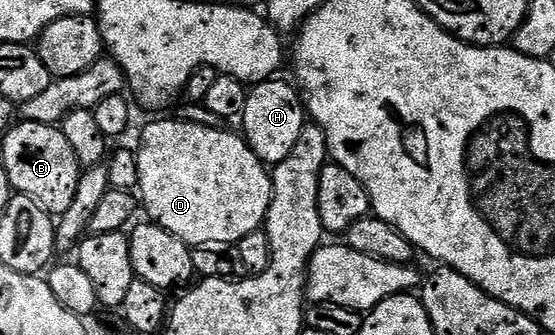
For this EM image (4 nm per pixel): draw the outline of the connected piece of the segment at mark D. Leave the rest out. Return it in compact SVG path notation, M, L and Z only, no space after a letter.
M169 120L169 122L152 122L144 130L144 135L140 138L140 150L135 151L138 160L138 198L148 209L147 217L155 222L157 226L166 228L174 236L178 236L189 247L198 244L226 244L227 242L240 242L242 236L250 236L250 232L261 229L264 219L268 217L268 209L270 208L270 200L272 199L272 176L269 167L258 160L258 156L254 156L252 149L248 147L247 142L239 133L231 134L231 129L215 130L214 128L206 128L198 124L190 124L189 122L177 122Z

